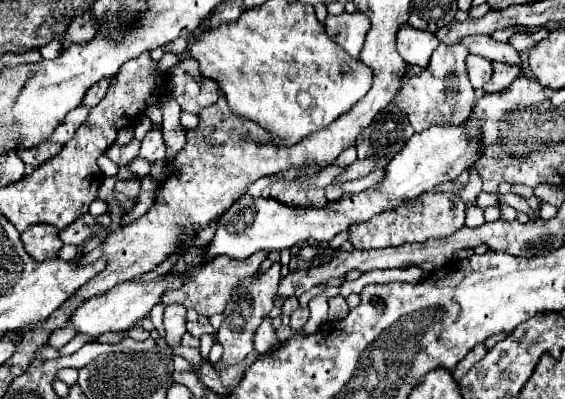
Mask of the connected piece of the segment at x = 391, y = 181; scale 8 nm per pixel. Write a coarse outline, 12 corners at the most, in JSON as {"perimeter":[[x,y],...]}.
{"perimeter":[[429,127],[381,183],[325,207],[243,195],[207,259],[245,259],[353,223],[451,181],[477,161],[459,127]]}

